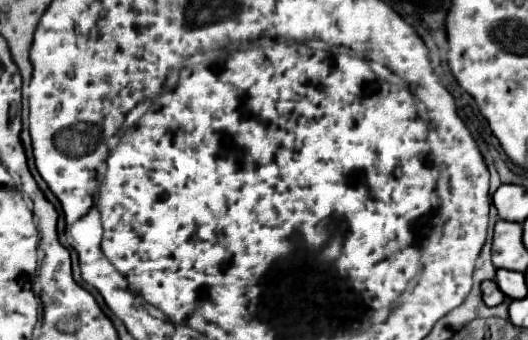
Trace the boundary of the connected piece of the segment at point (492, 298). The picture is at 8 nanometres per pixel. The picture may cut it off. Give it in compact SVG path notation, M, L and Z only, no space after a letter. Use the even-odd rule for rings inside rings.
M483 281L483 283L481 283L481 291L483 291L483 301L485 301L485 305L489 305L489 307L495 307L495 305L499 305L499 303L505 301L505 295L503 295L503 291L497 287L495 281Z

